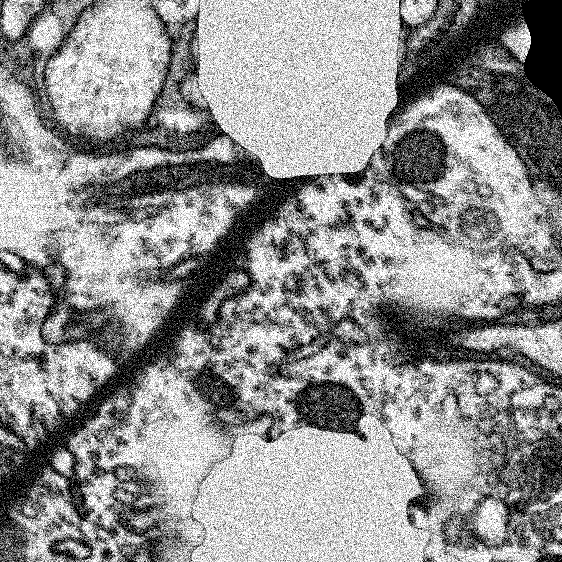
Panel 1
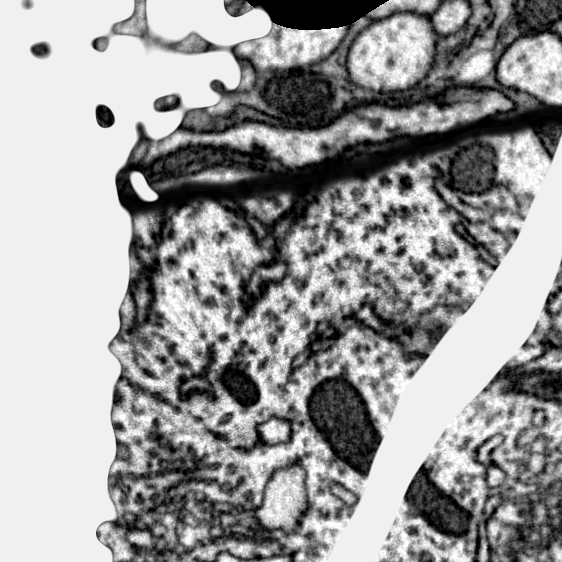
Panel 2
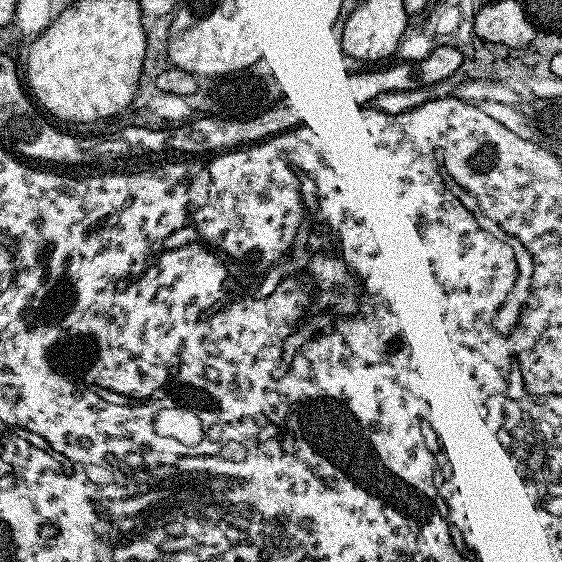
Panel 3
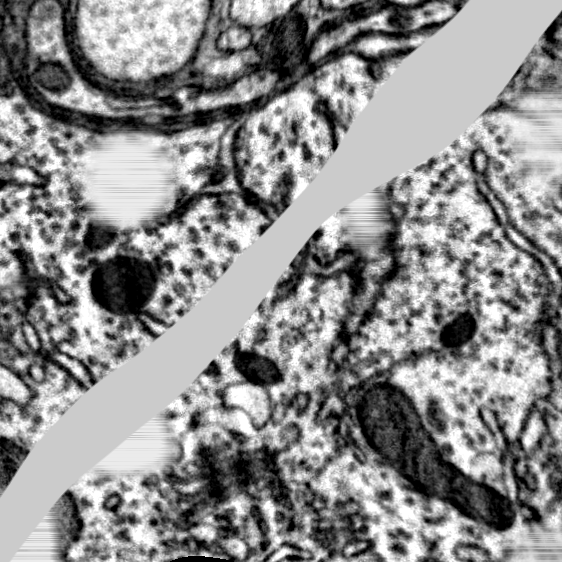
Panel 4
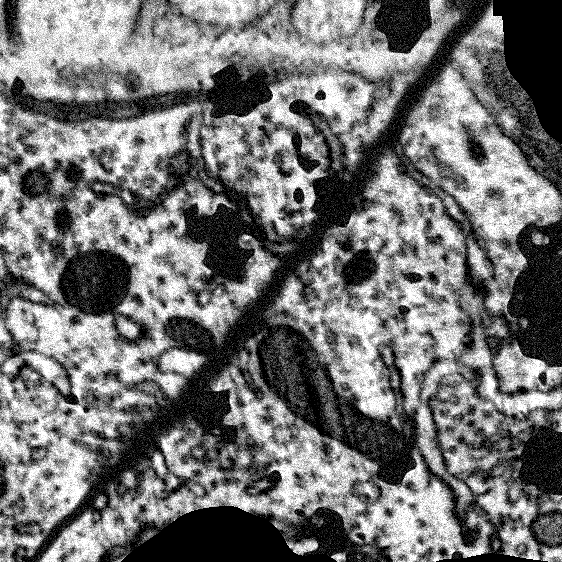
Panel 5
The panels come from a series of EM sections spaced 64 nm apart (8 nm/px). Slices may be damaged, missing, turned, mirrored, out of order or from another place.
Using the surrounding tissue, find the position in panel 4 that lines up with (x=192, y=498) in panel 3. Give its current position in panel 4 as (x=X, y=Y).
(x=247, y=484)

